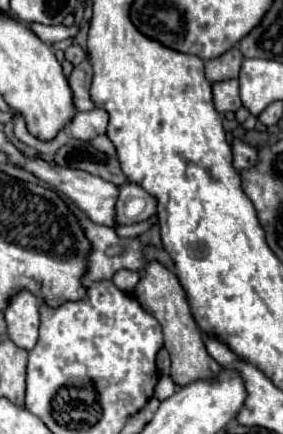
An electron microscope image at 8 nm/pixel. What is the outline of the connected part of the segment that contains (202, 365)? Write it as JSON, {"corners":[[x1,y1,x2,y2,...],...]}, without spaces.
{"corners":[[149,263,149,267,145,267,135,291,133,291,135,299,141,303,141,307,145,307,145,311,149,311,163,327,163,337,165,337,165,349,169,351,171,357,171,379,177,385,189,385,197,379,203,377,203,373,207,371,205,379,211,379,209,375,215,371,221,371,221,367,215,367,215,359,207,353,201,331,197,329,185,291,179,285,177,275,161,265,161,263]]}

